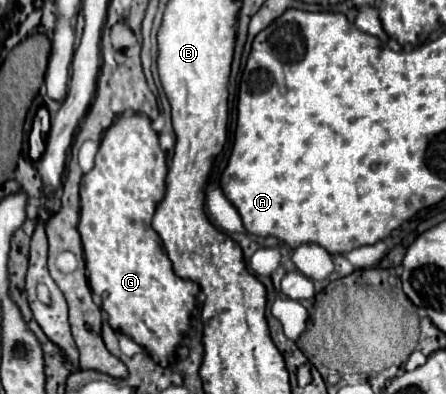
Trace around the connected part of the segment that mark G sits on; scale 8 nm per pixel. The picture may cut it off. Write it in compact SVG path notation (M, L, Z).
M128 111L119 117L101 139L95 167L83 175L80 187L79 235L85 253L85 267L89 275L89 287L95 297L101 299L101 309L109 315L109 325L133 339L145 353L153 355L161 367L169 365L169 359L181 349L187 331L191 329L191 311L199 293L197 283L179 279L173 273L171 261L161 247L159 235L149 227L157 211L157 205L165 197L167 189L167 157L159 147L159 137L153 131L147 115Z

